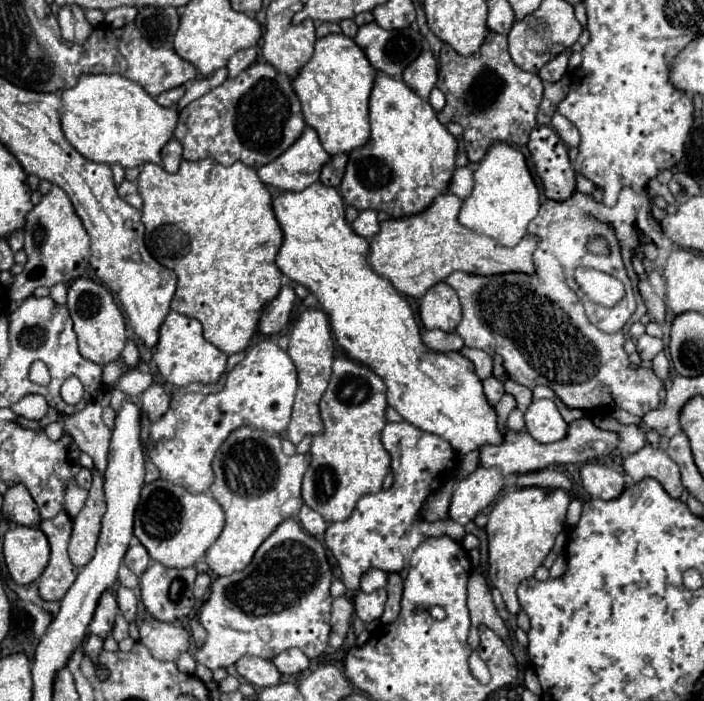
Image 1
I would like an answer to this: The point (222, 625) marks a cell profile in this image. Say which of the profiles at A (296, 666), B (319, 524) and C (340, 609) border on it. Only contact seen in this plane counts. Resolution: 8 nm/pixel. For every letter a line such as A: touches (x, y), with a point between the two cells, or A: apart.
A: touches (291, 648)
B: touches (304, 528)
C: touches (329, 626)

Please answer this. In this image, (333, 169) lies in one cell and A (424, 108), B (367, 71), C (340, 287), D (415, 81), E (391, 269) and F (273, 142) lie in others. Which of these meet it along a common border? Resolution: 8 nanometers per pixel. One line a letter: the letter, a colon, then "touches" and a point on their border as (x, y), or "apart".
A: touches (344, 170)
B: touches (339, 152)
C: touches (327, 184)
D: apart
E: apart
F: apart

